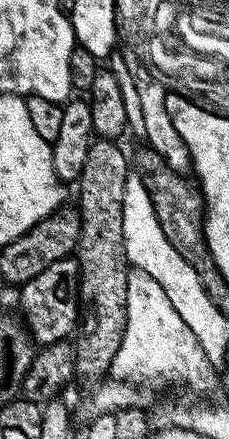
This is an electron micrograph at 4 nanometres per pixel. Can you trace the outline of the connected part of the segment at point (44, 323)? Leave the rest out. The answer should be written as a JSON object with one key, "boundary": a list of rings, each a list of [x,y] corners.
{"boundary":[[[73,256],[60,259],[60,263],[52,263],[52,267],[40,271],[36,279],[28,279],[28,283],[20,286],[19,293],[22,293],[18,297],[18,305],[22,308],[20,316],[39,346],[65,341],[77,330],[80,320],[78,262]]]}

